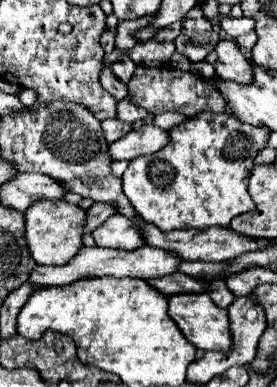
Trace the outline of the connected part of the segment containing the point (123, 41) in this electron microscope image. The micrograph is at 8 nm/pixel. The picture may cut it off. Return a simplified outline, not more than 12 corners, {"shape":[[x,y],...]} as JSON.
{"shape":[[155,16],[137,20],[120,21],[115,47],[133,48],[137,41],[134,34],[147,26]]}

